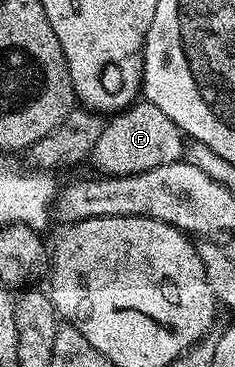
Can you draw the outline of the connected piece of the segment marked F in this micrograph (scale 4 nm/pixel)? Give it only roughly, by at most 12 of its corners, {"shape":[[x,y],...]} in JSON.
{"shape":[[141,99],[115,113],[90,164],[106,176],[170,166],[186,137]]}

